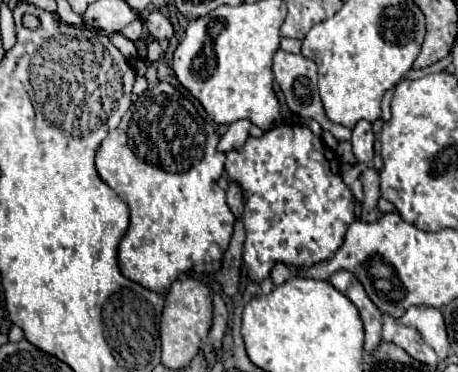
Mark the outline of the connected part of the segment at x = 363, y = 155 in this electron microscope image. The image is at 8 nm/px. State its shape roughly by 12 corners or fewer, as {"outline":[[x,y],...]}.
{"outline":[[371,122],[353,128],[351,144],[359,162],[373,160],[375,134]]}

